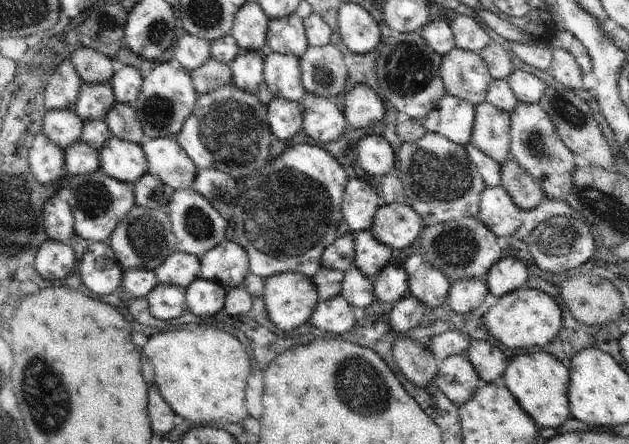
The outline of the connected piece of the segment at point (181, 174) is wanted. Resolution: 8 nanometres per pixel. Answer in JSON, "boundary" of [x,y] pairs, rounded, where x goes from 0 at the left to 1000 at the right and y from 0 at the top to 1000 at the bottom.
{"boundary":[[[278,309],[240,311],[226,331],[237,390],[248,394],[277,430],[305,421],[313,376]]]}

